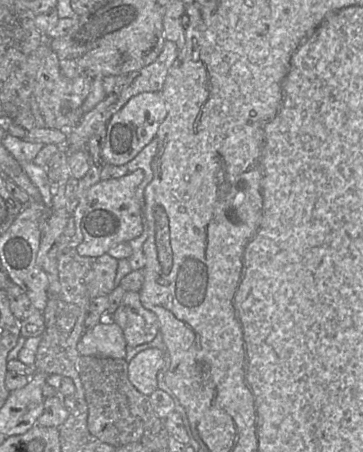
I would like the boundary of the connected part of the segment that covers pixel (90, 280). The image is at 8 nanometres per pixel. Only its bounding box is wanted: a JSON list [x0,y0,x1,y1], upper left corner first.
[58,197,118,303]

